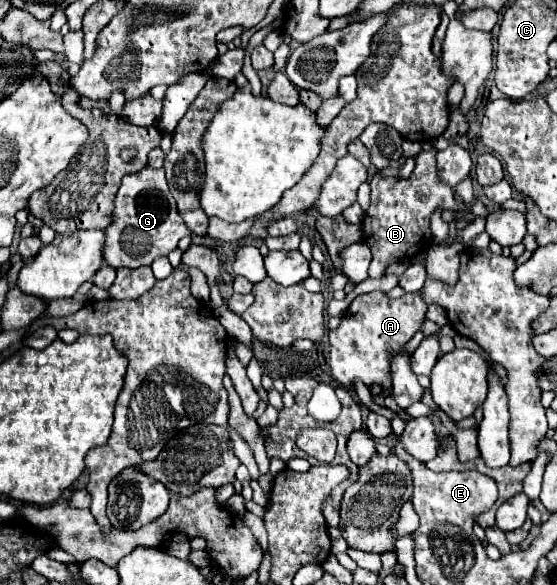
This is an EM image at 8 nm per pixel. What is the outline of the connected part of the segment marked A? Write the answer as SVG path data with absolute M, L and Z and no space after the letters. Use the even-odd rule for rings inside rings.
M383 291L365 293L353 299L343 321L337 329L329 331L331 343L331 373L333 377L347 389L355 391L355 381L363 381L367 387L381 385L385 391L391 383L389 361L391 355L401 349L421 327L425 319L427 303L421 299L419 293L407 293L401 299L389 299Z

